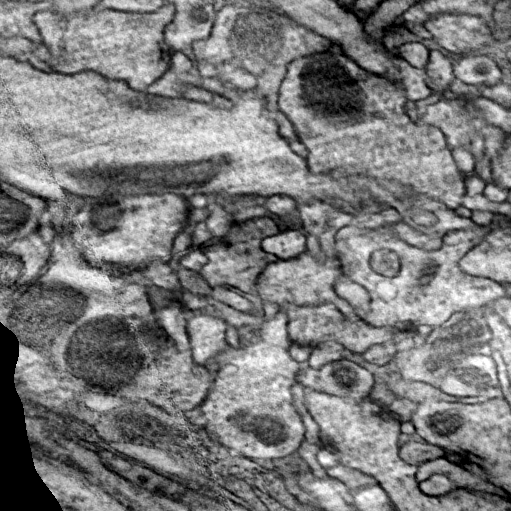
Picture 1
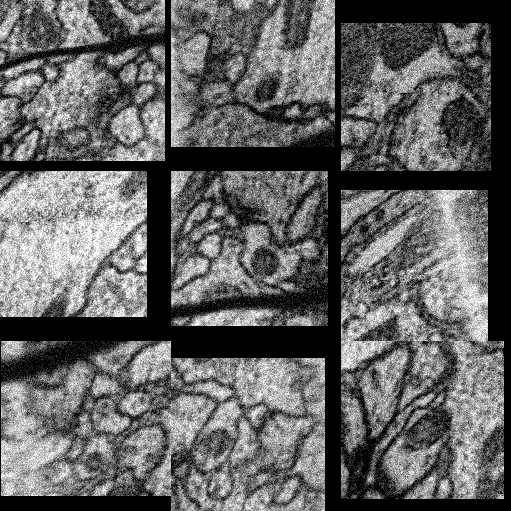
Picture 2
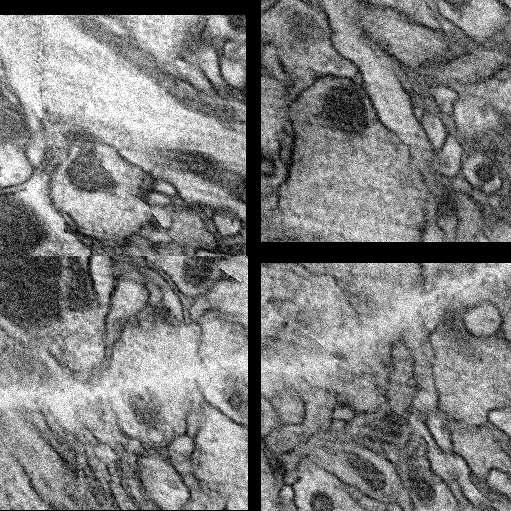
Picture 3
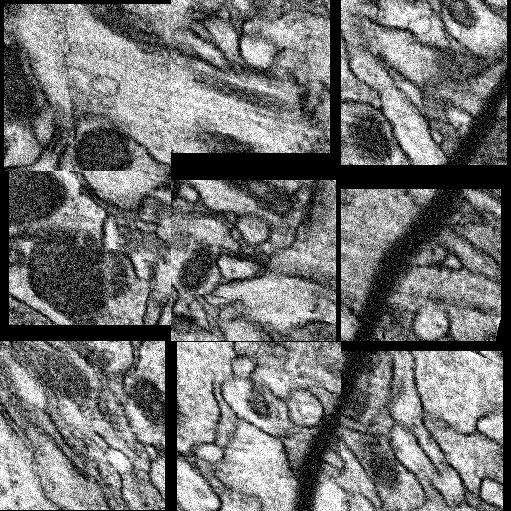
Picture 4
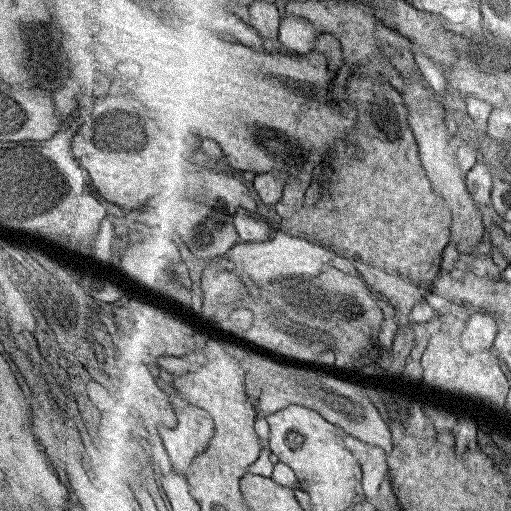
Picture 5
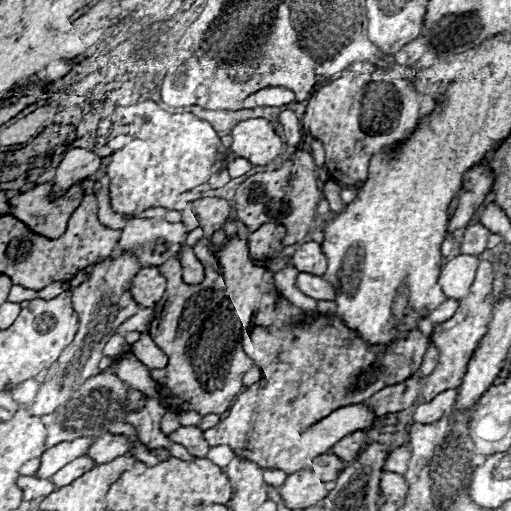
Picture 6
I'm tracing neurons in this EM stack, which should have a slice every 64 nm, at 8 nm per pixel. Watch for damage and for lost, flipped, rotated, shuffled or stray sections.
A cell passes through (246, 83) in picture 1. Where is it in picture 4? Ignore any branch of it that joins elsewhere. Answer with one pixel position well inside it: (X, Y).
(287, 66)

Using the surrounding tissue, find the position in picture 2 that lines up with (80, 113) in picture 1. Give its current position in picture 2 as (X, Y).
(49, 280)

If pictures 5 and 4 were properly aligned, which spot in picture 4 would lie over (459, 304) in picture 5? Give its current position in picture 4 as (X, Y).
(406, 294)

